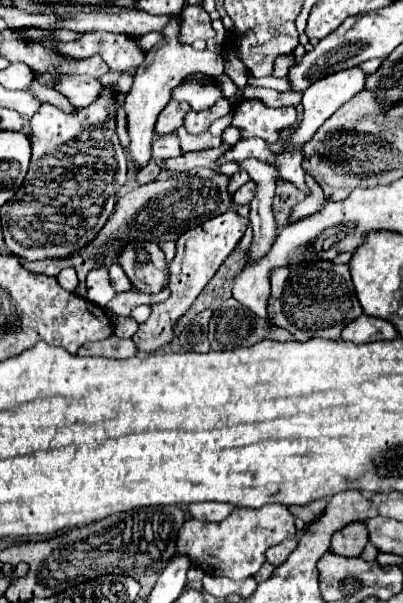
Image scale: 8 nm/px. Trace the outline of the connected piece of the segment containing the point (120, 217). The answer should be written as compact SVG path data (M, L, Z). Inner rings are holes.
M193 169L191 173L177 173L167 181L151 181L147 185L139 185L119 199L113 217L99 231L95 241L89 243L83 251L79 251L79 255L73 255L69 259L43 259L35 263L21 259L21 263L29 271L45 275L57 275L65 267L75 267L79 281L85 287L85 275L95 267L113 265L127 241L175 241L187 229L197 227L199 223L205 223L207 219L229 211L233 207L233 195L227 189L229 181L231 177L213 169Z

